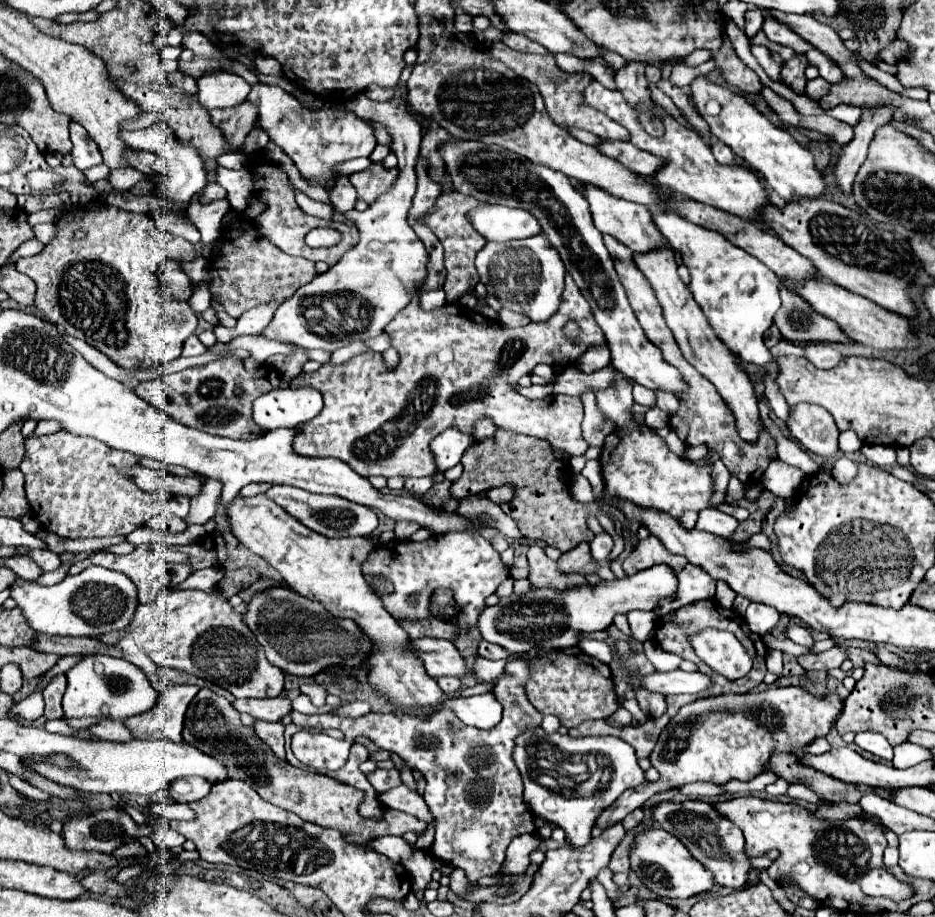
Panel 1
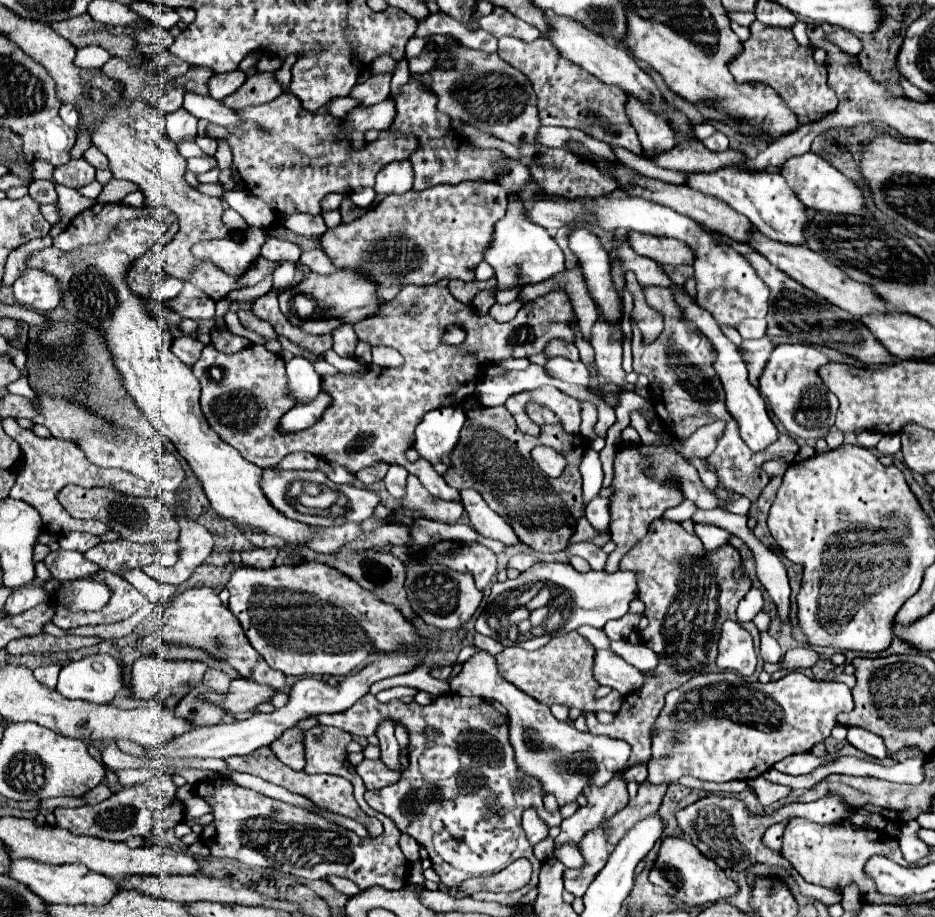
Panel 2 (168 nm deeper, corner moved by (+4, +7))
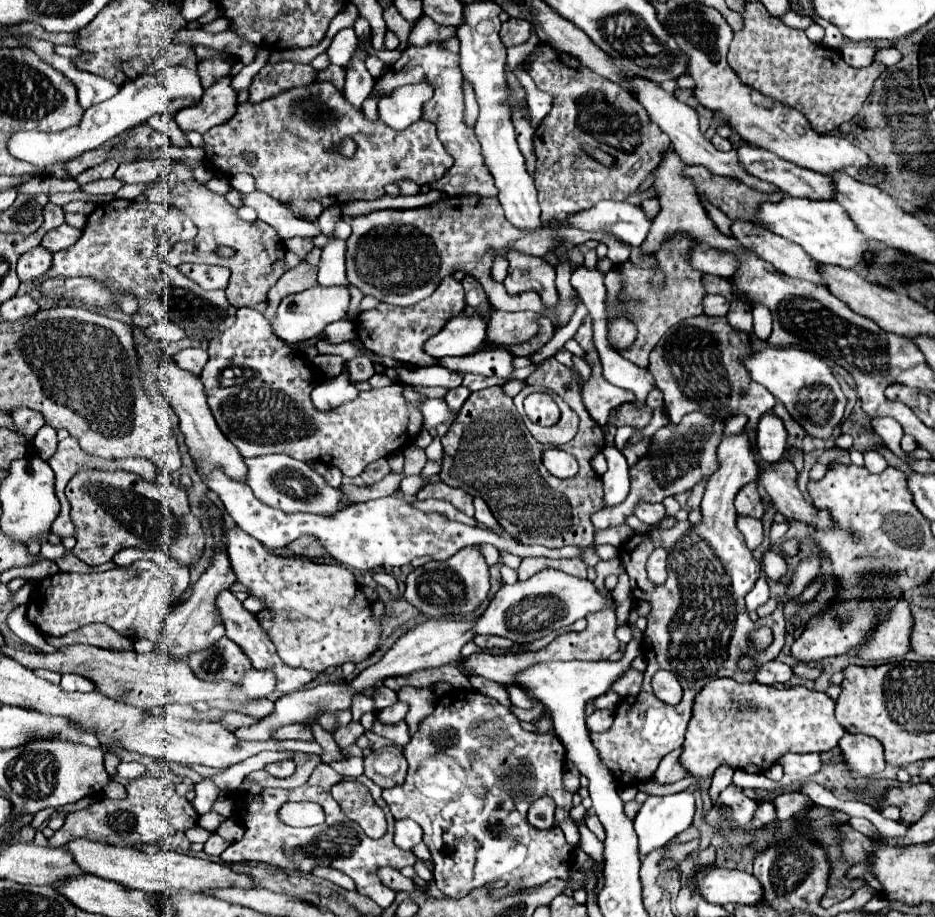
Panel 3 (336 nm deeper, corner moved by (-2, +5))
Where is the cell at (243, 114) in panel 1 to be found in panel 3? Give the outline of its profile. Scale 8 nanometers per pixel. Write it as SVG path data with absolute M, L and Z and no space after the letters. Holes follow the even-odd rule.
M277 62L277 64L267 64L263 66L263 70L259 70L259 74L253 78L251 86L249 86L249 100L251 102L261 102L263 98L271 98L283 90L295 88L299 86L301 80L301 72L311 72L309 68L295 64L295 62Z

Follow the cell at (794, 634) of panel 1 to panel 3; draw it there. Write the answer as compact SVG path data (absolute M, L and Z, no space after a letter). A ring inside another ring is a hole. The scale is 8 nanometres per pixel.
M769 552L769 554L765 554L765 558L763 558L763 570L767 572L769 578L779 580L779 578L787 572L787 564L785 564L785 560L783 560L781 554Z

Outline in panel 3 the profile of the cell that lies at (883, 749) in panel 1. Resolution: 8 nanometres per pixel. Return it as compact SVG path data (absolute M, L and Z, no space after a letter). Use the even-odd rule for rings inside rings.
M845 734L837 746L853 778L871 778L885 770L883 746L875 738L863 734Z

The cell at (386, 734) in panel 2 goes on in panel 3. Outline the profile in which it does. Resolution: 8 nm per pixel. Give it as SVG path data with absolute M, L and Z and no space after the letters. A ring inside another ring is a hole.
M397 700L393 706L389 706L389 708L381 710L381 712L377 712L377 718L379 718L381 722L385 722L385 724L395 724L395 722L399 722L399 720L405 718L407 710L409 710L409 704Z

